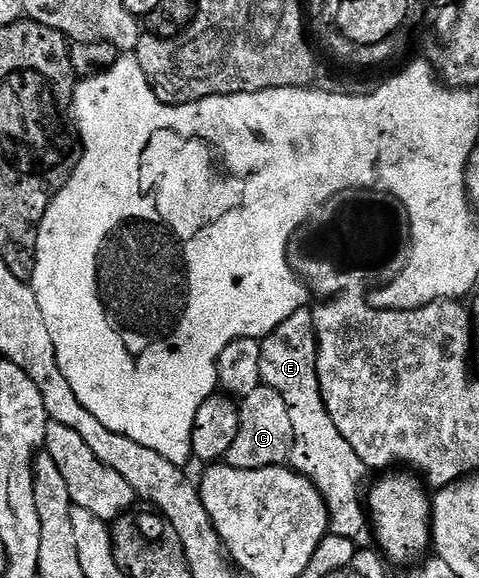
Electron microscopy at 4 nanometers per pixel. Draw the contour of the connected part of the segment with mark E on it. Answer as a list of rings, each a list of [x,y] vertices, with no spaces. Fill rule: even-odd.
[[[310,307],[298,308],[277,330],[264,336],[261,341],[261,378],[263,384],[272,387],[281,394],[288,407],[290,421],[293,422],[293,438],[295,446],[291,452],[289,464],[300,476],[304,476],[321,494],[327,503],[327,518],[329,532],[332,536],[349,538],[357,546],[372,543],[373,528],[369,523],[369,508],[365,503],[365,484],[363,479],[369,476],[369,470],[357,458],[353,446],[341,438],[337,426],[333,426],[333,418],[329,418],[329,410],[323,401],[323,394],[319,389],[319,375],[317,374],[317,358],[319,357],[319,338],[315,335],[315,317]]]

